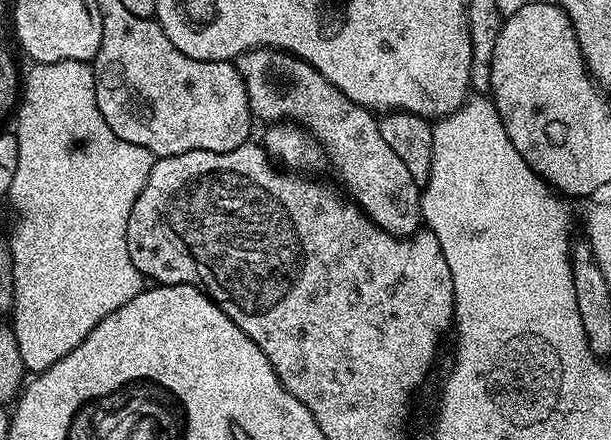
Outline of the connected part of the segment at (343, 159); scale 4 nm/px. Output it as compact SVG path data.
M274 47L250 49L234 62L245 83L252 118L266 123L298 123L320 145L335 164L352 193L354 204L379 229L394 237L411 237L424 224L421 212L421 185L409 175L409 167L385 143L376 114L346 97L317 67Z

